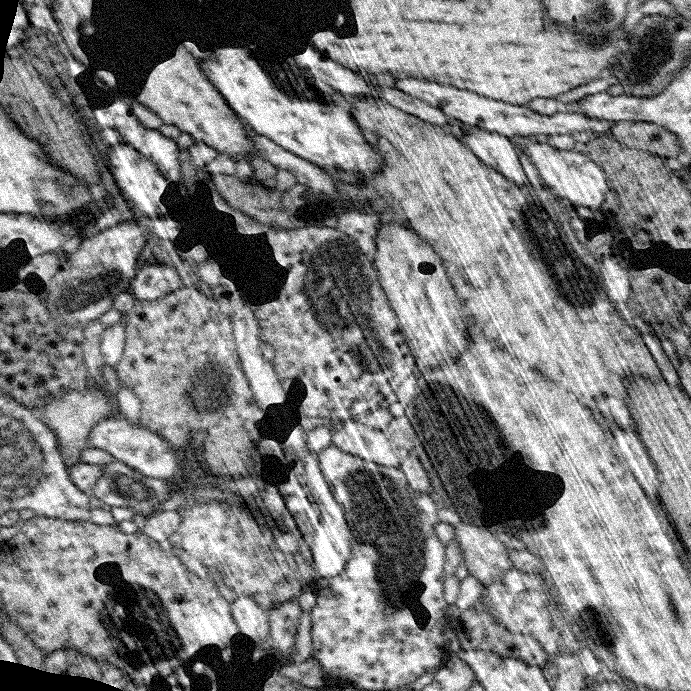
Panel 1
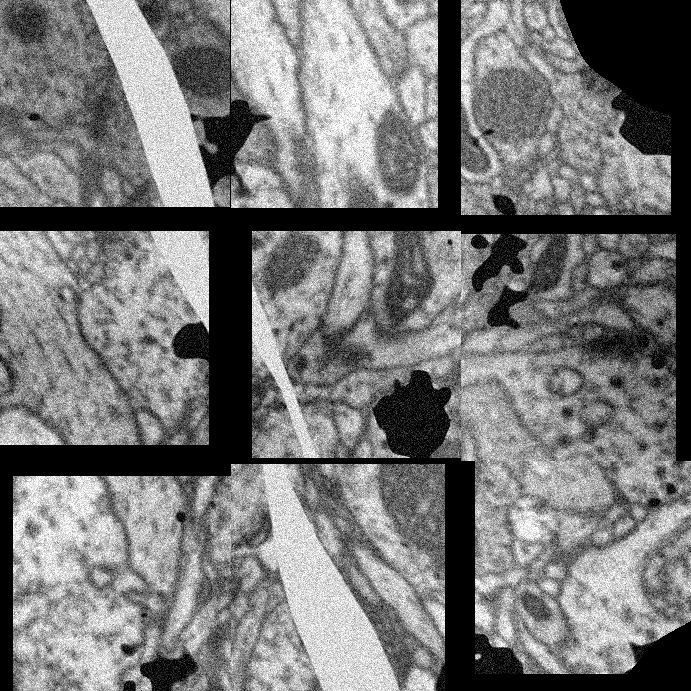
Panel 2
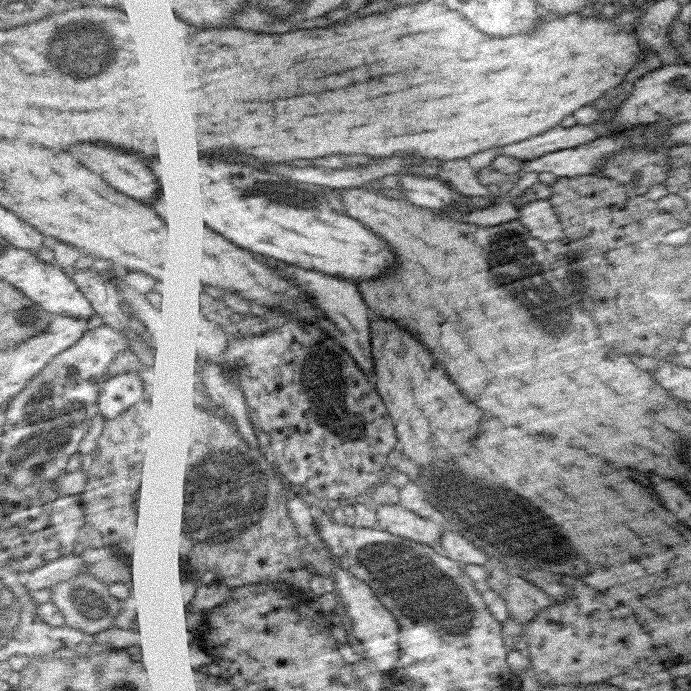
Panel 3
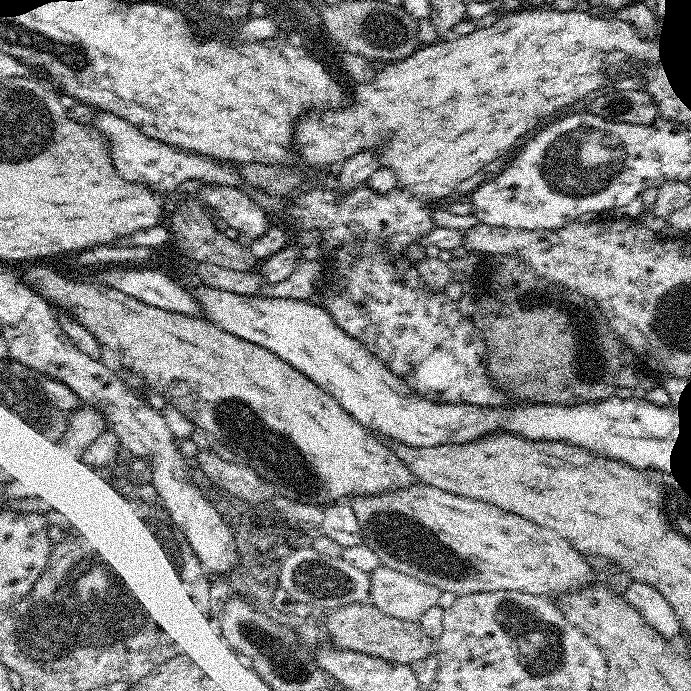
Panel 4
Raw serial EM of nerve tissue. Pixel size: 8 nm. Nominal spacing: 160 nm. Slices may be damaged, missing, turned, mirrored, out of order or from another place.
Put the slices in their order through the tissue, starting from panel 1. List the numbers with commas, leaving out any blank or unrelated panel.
1, 3, 4, 2

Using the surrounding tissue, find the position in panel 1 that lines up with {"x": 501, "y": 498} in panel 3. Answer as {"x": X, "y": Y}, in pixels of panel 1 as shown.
{"x": 490, "y": 452}

